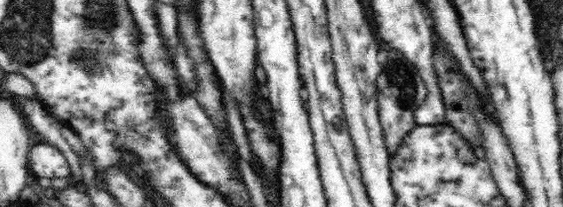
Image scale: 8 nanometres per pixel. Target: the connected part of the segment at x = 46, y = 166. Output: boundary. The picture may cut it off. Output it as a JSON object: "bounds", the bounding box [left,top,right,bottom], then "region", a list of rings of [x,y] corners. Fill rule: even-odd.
{"bounds":[29,142,71,180],"region":[[[47,142],[32,144],[29,157],[30,172],[38,178],[50,180],[71,178],[70,166],[56,147]]]}

